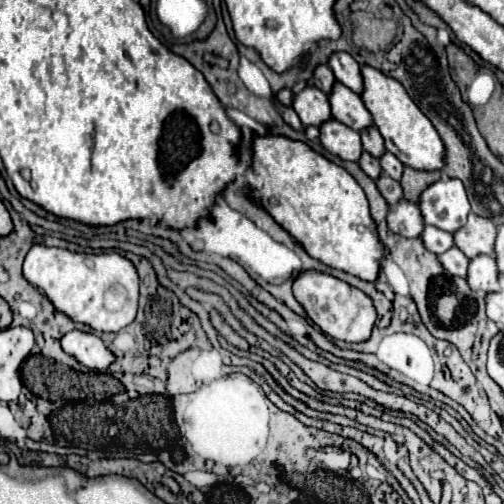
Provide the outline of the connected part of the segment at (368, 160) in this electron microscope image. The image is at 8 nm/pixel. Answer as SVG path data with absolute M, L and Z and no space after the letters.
M367 151L361 155L359 165L361 165L361 169L363 169L371 179L379 179L381 173L383 173L383 169L381 169L381 165L379 165L379 159L371 157Z

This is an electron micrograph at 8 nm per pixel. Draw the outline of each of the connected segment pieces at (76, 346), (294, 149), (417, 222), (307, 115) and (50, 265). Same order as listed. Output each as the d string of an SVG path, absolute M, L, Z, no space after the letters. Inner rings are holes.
M71 331L61 337L61 347L65 353L73 355L81 365L89 369L107 369L113 363L111 351L103 345L103 341L93 333Z
M265 135L255 137L255 155L253 155L253 193L251 197L265 207L271 217L287 229L301 245L303 249L317 261L351 273L363 281L375 283L381 271L381 263L387 255L387 247L379 241L379 231L375 229L375 221L371 221L371 211L367 205L367 197L363 189L357 185L357 181L339 165L331 163L323 155L309 149L305 143L291 141L287 137L279 135Z
M407 199L399 201L387 215L389 229L393 233L399 233L403 237L421 237L425 229L423 215L419 213L419 207L409 203Z
M307 85L303 91L295 93L293 109L297 111L297 115L301 117L305 127L309 127L309 125L319 127L319 125L323 125L323 121L329 121L333 117L329 97L313 85Z
M33 245L23 263L23 277L41 289L57 311L95 331L117 333L137 315L139 277L129 259L119 253L83 255L67 249Z

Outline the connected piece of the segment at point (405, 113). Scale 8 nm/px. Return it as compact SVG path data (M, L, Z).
M363 67L361 75L365 81L365 91L361 99L369 109L369 113L373 115L375 127L383 135L387 151L399 157L399 161L403 161L403 165L407 167L423 171L441 171L445 165L445 145L433 123L413 103L403 85L399 85L399 81L383 75L373 67Z

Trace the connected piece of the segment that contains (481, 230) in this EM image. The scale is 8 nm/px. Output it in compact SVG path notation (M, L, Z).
M469 215L467 225L461 227L457 233L453 233L455 245L471 259L477 255L489 255L495 257L495 233L497 227L479 215Z

